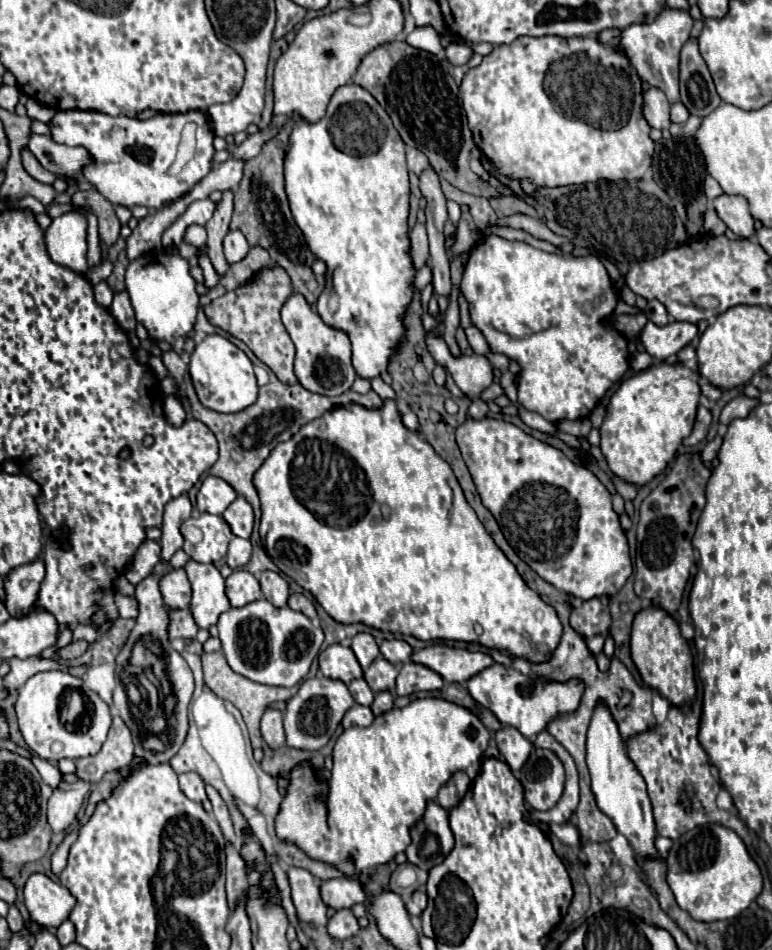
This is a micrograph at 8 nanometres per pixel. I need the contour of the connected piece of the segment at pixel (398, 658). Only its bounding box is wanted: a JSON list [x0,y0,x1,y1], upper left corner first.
[380,639,412,667]

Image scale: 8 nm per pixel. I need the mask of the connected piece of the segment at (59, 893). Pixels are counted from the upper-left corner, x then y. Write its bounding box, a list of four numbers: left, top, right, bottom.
[24,875,76,927]

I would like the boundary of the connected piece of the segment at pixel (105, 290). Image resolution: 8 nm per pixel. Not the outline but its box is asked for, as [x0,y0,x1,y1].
[94,281,112,307]

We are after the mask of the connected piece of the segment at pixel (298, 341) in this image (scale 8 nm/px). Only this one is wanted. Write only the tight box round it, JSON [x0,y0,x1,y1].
[282,293,356,395]

